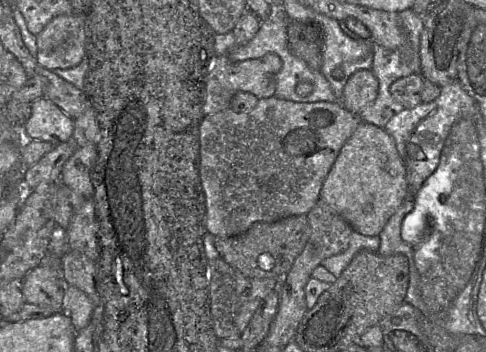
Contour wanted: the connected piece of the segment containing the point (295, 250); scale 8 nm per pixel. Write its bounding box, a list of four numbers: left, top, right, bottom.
[215,215,311,280]

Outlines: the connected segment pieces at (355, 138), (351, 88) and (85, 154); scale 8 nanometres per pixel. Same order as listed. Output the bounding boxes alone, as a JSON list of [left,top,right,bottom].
[[320,121,406,236],[339,69,379,114],[60,143,97,199]]

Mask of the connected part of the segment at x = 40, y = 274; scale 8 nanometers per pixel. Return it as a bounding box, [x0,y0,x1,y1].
[20,262,67,313]

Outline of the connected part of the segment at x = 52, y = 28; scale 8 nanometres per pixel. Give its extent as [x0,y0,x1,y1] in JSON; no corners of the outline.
[36,13,86,69]

